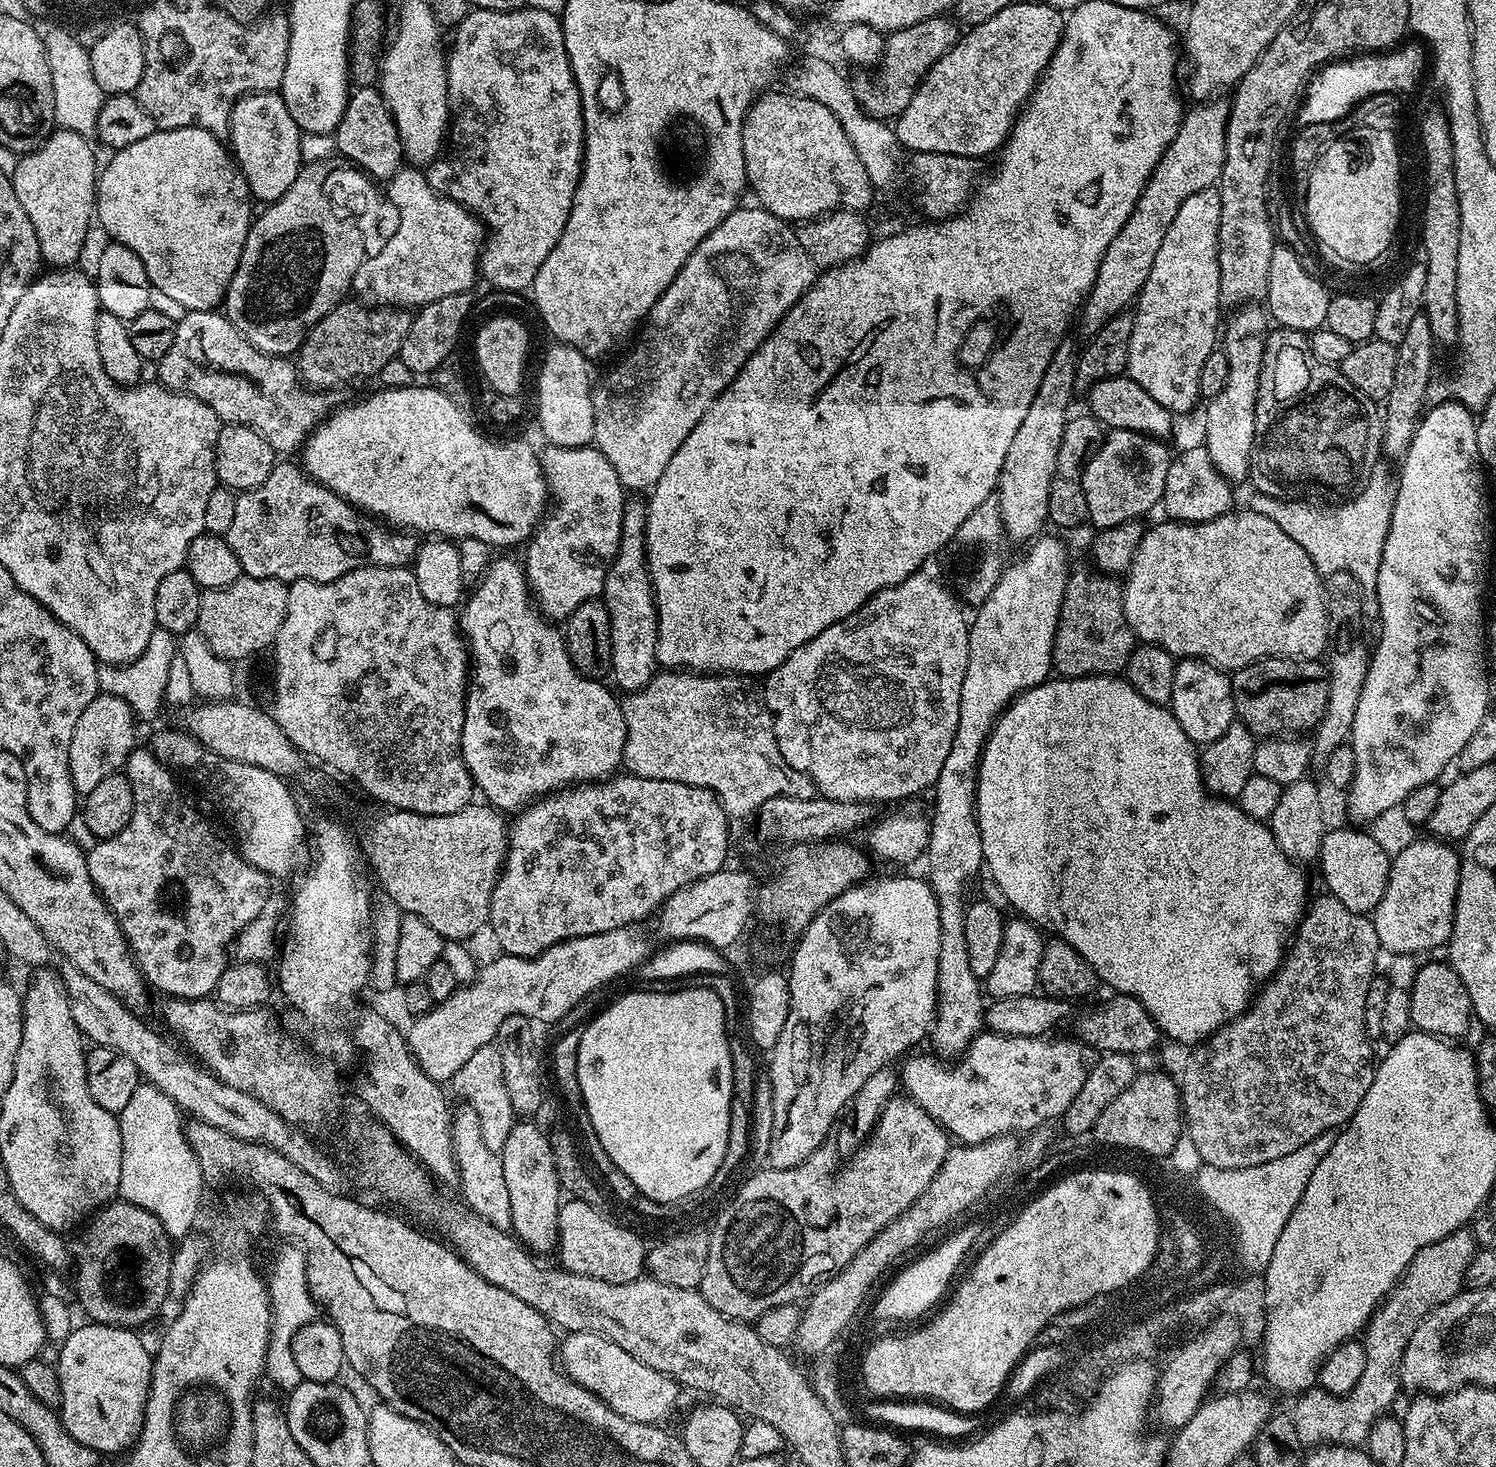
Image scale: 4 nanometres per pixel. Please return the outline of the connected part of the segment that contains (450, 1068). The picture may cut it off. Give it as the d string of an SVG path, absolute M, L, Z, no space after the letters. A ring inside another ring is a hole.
M629 926L563 940L538 956L497 955L496 960L481 965L472 984L457 987L450 998L411 1021L406 1039L412 1056L428 1077L444 1084L451 1081L475 1050L497 1039L502 1022L510 1015L556 1024L572 1006L591 997L600 986L636 967L637 971L647 961L654 945L642 929Z

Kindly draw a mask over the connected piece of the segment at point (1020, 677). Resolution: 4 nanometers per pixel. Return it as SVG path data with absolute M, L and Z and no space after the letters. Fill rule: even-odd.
M1041 534L1027 545L1021 560L1013 559L1000 575L1000 581L990 590L990 598L975 609L976 617L971 617L968 625L968 661L966 678L962 678L962 698L958 702L958 730L954 730L954 742L942 774L938 774L934 785L936 809L930 812L928 825L928 872L926 879L938 902L938 978L936 979L936 1018L930 1029L931 1051L940 1058L959 1057L970 1046L970 1042L985 1027L984 1010L986 996L982 991L981 977L972 973L972 956L966 942L966 899L968 883L982 872L984 855L982 838L976 817L976 775L980 769L980 755L984 753L984 743L996 725L996 719L1004 713L1016 697L1037 688L1053 675L1052 647L1056 637L1056 627L1062 608L1062 598L1070 563L1064 544L1056 536Z

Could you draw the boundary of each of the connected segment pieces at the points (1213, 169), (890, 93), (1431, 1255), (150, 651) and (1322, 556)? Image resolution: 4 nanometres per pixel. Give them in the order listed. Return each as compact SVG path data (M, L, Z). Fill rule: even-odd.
M1213 98L1192 107L1196 108L1189 107L1185 111L1174 142L1170 142L1166 154L1162 154L1130 218L1126 218L1118 230L1098 266L1096 280L1078 316L1078 324L1080 320L1080 328L1085 334L1098 331L1110 318L1121 315L1135 305L1146 278L1150 278L1150 266L1154 266L1154 257L1162 246L1162 238L1166 238L1166 230L1178 214L1178 206L1182 206L1190 194L1211 188L1220 179L1226 158L1229 101Z
M947 15L926 18L926 22L918 22L918 26L906 26L906 30L887 33L884 57L875 73L877 76L873 80L862 81L856 88L856 97L864 112L885 122L902 115L924 75L932 69L934 62L938 62L938 58L942 58L942 54L955 46L961 35L961 25Z
M1465 1226L1454 1230L1446 1238L1418 1250L1410 1262L1408 1269L1400 1276L1400 1281L1392 1287L1388 1297L1380 1303L1375 1314L1368 1320L1368 1326L1362 1333L1362 1343L1366 1350L1366 1370L1362 1370L1362 1378L1358 1378L1358 1386L1350 1390L1345 1396L1335 1396L1319 1386L1313 1386L1307 1392L1301 1392L1295 1397L1296 1405L1290 1409L1290 1415L1294 1422L1294 1430L1298 1430L1298 1438L1304 1446L1325 1446L1331 1444L1346 1444L1360 1446L1365 1443L1370 1434L1371 1427L1377 1419L1389 1411L1391 1404L1395 1402L1396 1395L1401 1395L1400 1367L1406 1346L1410 1338L1414 1338L1414 1330L1433 1308L1450 1302L1466 1284L1468 1267L1478 1251L1476 1238L1471 1227Z
M157 627L154 634L150 634L150 642L146 642L146 650L142 650L142 654L138 654L138 658L134 658L128 664L100 664L98 667L98 686L100 692L106 696L121 696L123 700L128 701L128 705L132 708L132 714L137 721L152 720L160 712L160 707L165 707L166 701L166 684L169 677L170 662L178 654L178 640L173 633L168 632L165 628Z
M1380 470L1373 471L1368 484L1355 496L1345 499L1344 504L1337 508L1319 508L1316 504L1303 504L1293 498L1267 496L1261 492L1253 495L1251 511L1266 514L1270 522L1278 522L1278 527L1285 534L1290 534L1306 554L1310 554L1310 562L1319 570L1321 577L1329 576L1335 572L1354 574L1358 578L1358 586L1362 586L1364 595L1365 617L1375 617L1378 612L1376 603L1376 583L1378 570L1382 566L1382 550L1390 530L1392 521L1392 501L1394 488Z

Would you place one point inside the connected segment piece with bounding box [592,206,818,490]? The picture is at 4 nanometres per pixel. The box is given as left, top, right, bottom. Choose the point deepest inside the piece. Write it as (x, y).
(744, 277)

